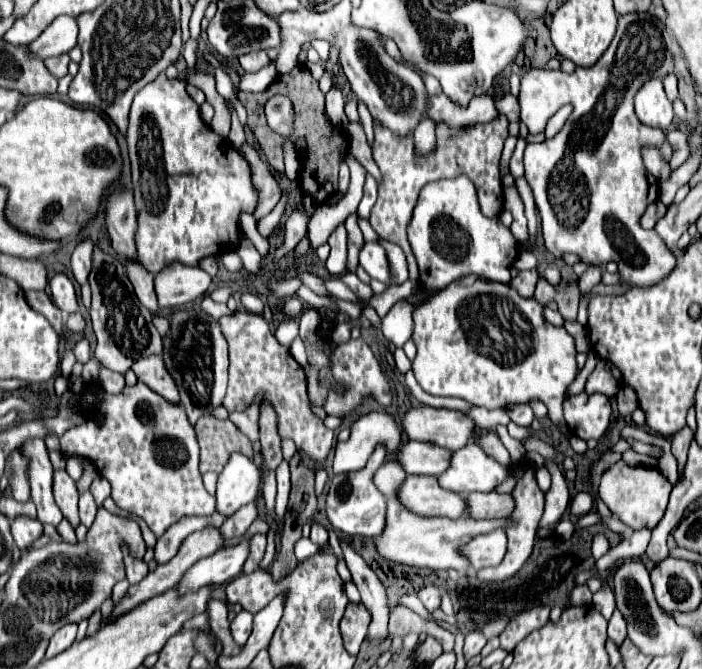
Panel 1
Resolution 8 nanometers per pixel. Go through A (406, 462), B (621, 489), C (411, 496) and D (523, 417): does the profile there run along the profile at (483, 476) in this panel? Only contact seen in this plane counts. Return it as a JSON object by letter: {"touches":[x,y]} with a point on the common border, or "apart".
{"A":{"touches":[447,465]},"B":"apart","C":{"touches":[447,489]},"D":"apart"}

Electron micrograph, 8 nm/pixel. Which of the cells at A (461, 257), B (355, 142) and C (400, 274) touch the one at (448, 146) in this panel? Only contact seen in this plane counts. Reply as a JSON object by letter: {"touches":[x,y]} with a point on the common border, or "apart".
{"A":{"touches":[416,203]},"B":{"touches":[377,165]},"C":{"touches":[403,251]}}

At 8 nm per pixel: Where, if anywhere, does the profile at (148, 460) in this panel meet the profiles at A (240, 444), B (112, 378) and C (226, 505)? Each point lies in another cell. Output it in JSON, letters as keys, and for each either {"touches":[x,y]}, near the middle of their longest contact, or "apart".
{"A":{"touches":[198,446]},"B":{"touches":[114,393]},"C":{"touches":[215,502]}}

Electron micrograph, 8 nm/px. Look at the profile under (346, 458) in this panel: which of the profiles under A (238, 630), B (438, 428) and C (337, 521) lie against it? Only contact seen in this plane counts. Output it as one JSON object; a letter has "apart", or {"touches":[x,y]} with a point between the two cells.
{"A":"apart","B":{"touches":[399,426]},"C":{"touches":[367,460]}}

